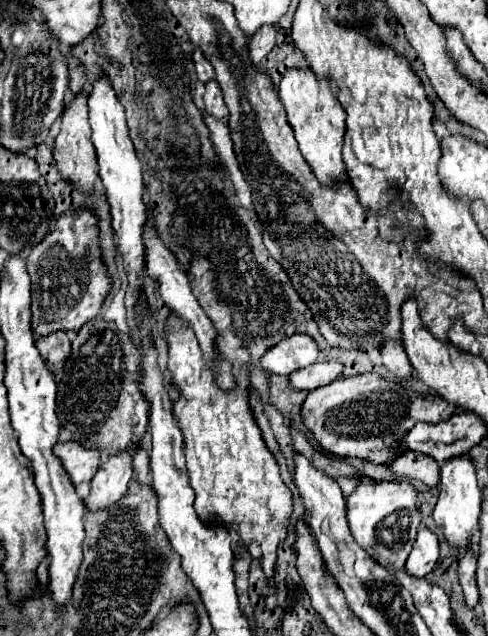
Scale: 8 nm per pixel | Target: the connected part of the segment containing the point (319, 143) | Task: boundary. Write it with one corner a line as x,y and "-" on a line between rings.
311,66
289,68
283,80
279,82
279,96
287,110
289,124
295,130
299,150
303,158
309,162
309,166
313,168
319,182
325,186
343,182
347,178
347,170
341,158
343,134
345,134
345,110
341,110
341,102
337,102
331,82
325,78
317,78

